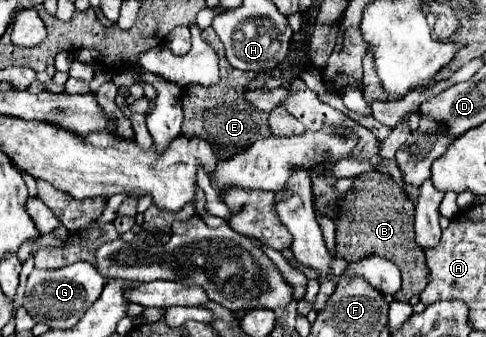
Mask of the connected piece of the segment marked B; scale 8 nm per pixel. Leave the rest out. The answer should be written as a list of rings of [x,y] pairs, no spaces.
[[[363,173],[355,179],[355,185],[345,193],[341,215],[335,219],[337,227],[337,251],[335,257],[357,261],[369,255],[377,255],[393,261],[403,275],[403,287],[395,295],[397,301],[409,301],[413,295],[419,295],[429,283],[429,271],[425,267],[423,251],[415,243],[413,231],[415,205],[403,189],[381,173]]]

